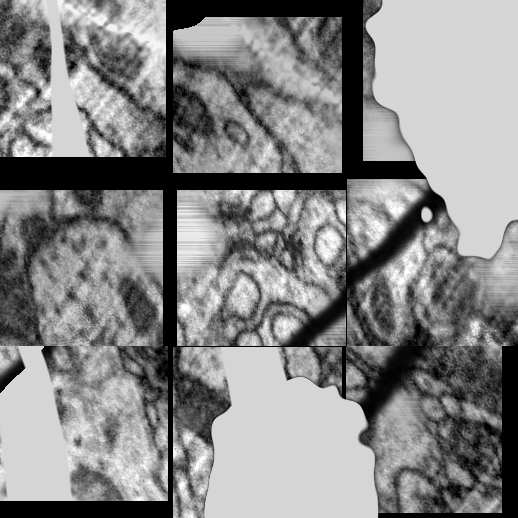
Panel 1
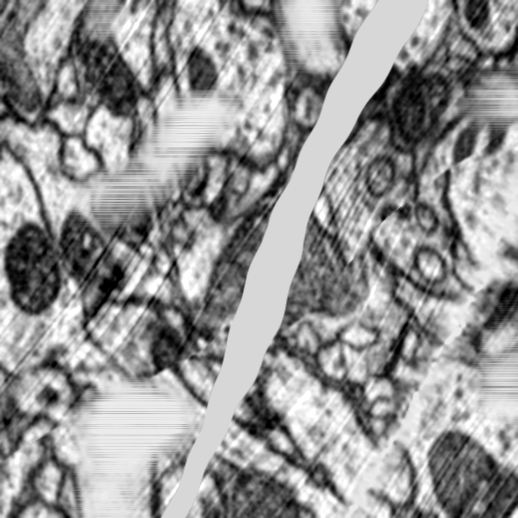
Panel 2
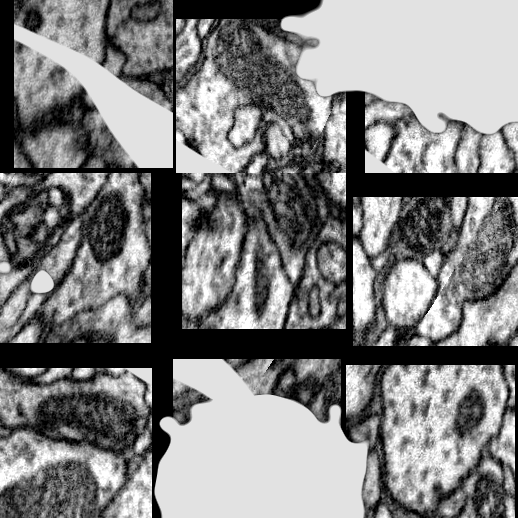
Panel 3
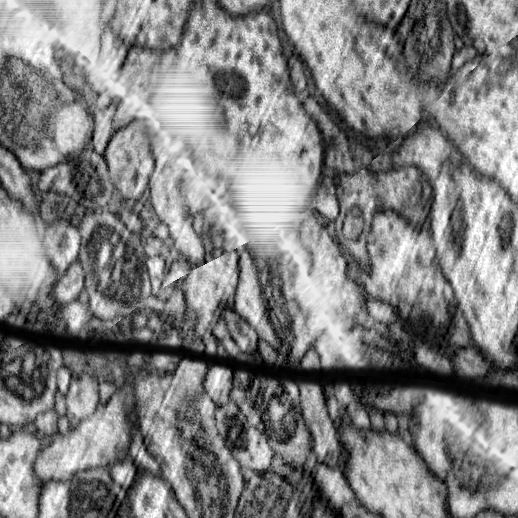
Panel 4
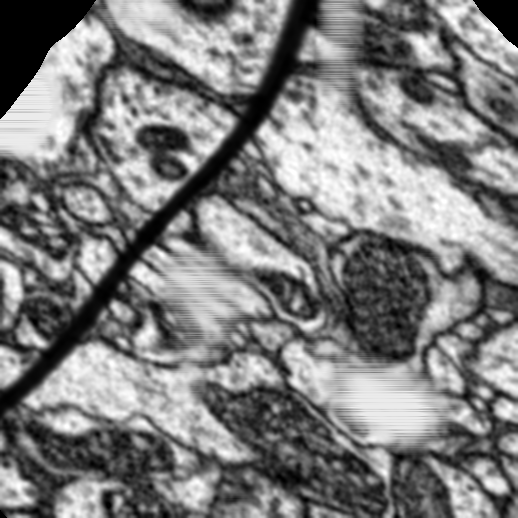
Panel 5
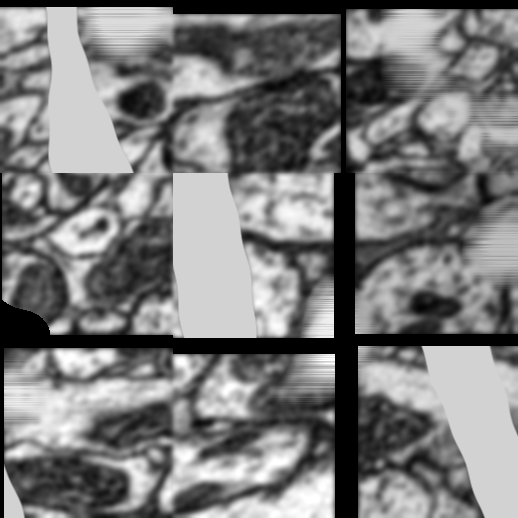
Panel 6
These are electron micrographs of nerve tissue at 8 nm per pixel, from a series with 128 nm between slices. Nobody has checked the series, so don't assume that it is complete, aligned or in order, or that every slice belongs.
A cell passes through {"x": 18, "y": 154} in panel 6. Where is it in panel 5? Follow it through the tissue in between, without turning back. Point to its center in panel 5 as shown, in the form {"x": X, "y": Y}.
{"x": 244, "y": 296}

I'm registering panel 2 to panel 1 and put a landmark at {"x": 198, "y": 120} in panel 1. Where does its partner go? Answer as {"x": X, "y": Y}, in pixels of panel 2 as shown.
{"x": 456, "y": 473}

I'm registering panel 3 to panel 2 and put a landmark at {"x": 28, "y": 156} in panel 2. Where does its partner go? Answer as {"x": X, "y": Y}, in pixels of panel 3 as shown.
{"x": 476, "y": 328}

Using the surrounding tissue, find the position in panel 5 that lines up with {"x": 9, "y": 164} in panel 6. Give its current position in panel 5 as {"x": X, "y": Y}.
{"x": 278, "y": 322}

